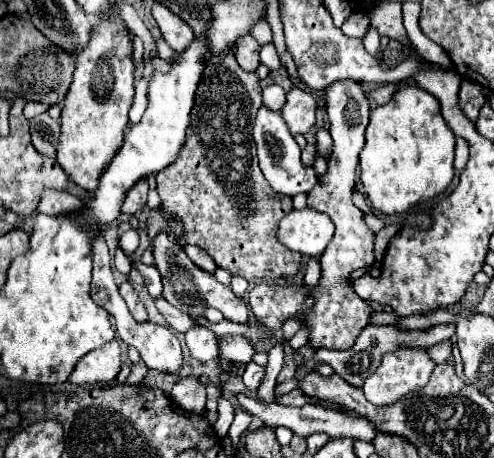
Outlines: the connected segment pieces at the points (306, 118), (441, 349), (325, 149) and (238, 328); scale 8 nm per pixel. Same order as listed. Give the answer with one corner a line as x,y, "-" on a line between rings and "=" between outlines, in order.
294,87
286,95
286,105
282,107
280,115
288,123
292,135
298,135
298,133
304,135
316,123
316,117
314,117
316,115
316,99
312,97
312,93
=
450,341
436,343
436,345
428,347
428,355
432,357
434,363
446,363
452,357
452,343
=
322,127
322,129
318,129
318,135
316,135
316,145
318,145
318,151
328,159
330,157
330,153
332,153
332,137
330,137
330,133
328,133
328,129
326,127
=
195,317
194,320
200,324
200,325
204,325
205,327
208,327
209,329
211,329
212,331
214,331
214,333
217,336
223,336
223,335
232,335
232,336
236,336
236,335
244,335
247,330
248,330
248,324
244,323
234,323
231,321
228,321
226,319
222,320
219,323
210,323
208,322
204,317

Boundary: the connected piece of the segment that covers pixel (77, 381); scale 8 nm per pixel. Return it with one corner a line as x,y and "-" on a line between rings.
110,341
100,349
88,353
84,361
74,369
68,379
72,385
96,385
96,383
112,383
120,373
120,345
118,341

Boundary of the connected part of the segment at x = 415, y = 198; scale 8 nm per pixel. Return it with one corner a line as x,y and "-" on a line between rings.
416,85
400,87
386,105
374,107
370,111
370,123
366,127
366,145
360,151
360,179
370,199
370,205
384,215
400,215
416,203
440,195
454,177
454,147
456,135
444,121
438,99

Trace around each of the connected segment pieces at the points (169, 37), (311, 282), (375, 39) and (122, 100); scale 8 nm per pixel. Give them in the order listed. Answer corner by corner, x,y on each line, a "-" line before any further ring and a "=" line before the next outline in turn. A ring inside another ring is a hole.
154,3
152,5
152,15
162,31
162,37
164,41
176,51
176,53
182,53
194,39
194,33
192,29
180,21
180,17
176,17
172,11
164,9
164,5
160,3
=
312,257
307,264
304,275
304,283
307,285
308,289
312,289
312,287
317,285
320,273
321,269
319,260
=
368,29
368,37
364,37
364,47
366,51
376,57
378,61
382,59
382,53
380,53
380,35
376,33
376,29
=
112,7
112,15
108,19
102,19
100,25
94,27
90,43
80,53
80,59
76,59
76,71
64,97
60,115
62,131
56,147
56,159
70,181
74,181
88,193
96,191
100,175
116,157
124,141
128,111
134,97
134,65
130,53
132,41
128,37
128,29
122,23
116,7
-
112,55
118,61
112,61

